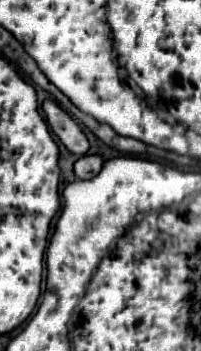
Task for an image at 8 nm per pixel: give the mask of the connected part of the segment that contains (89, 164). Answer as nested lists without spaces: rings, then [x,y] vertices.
[[[84,155],[74,165],[76,179],[92,179],[94,175],[100,173],[100,169],[102,169],[102,159],[96,155]]]

